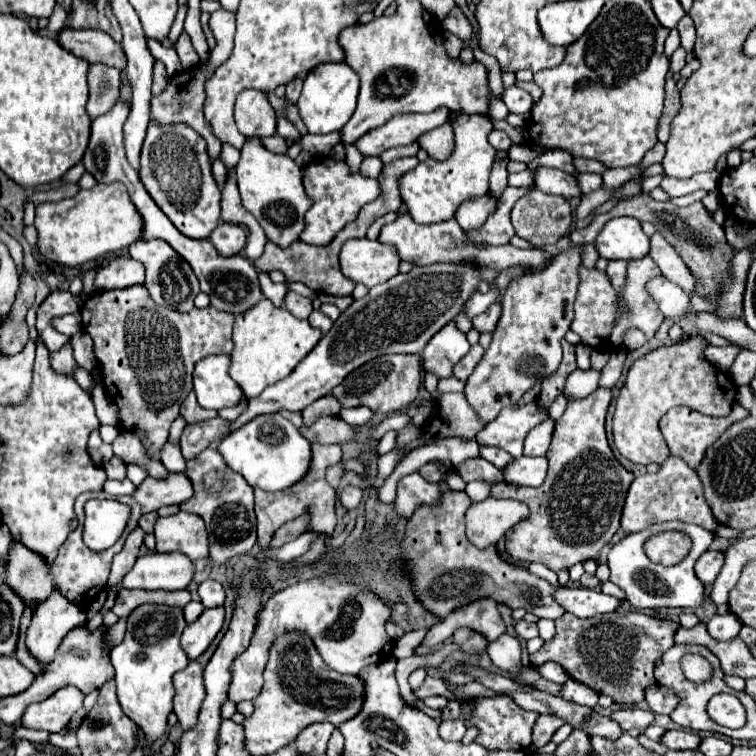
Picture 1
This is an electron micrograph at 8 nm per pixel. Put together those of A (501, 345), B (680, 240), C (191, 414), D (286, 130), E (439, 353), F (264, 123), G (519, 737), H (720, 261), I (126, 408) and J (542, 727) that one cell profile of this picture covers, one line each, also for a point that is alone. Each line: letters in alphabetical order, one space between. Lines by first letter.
A
B H
C
D
E
F
G
I
J

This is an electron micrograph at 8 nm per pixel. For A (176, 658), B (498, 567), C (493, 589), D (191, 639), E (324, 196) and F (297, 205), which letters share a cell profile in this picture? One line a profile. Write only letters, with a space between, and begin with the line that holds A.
A
B C
D
E
F

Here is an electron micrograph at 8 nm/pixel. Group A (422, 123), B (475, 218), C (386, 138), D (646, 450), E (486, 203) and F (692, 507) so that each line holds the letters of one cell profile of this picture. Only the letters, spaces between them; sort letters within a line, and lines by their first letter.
A C
B E
D
F

